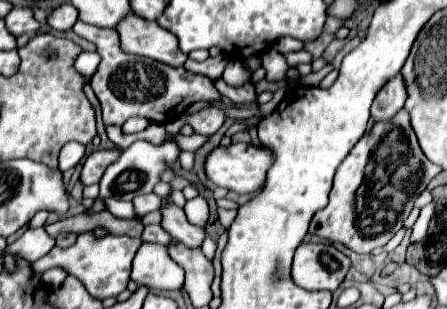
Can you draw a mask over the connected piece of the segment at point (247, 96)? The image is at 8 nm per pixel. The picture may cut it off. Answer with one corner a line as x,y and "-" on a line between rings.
216,80
214,82
218,92
226,98
230,98
234,104
256,104
256,90
252,84
244,84
240,88
232,88
228,86
224,80

